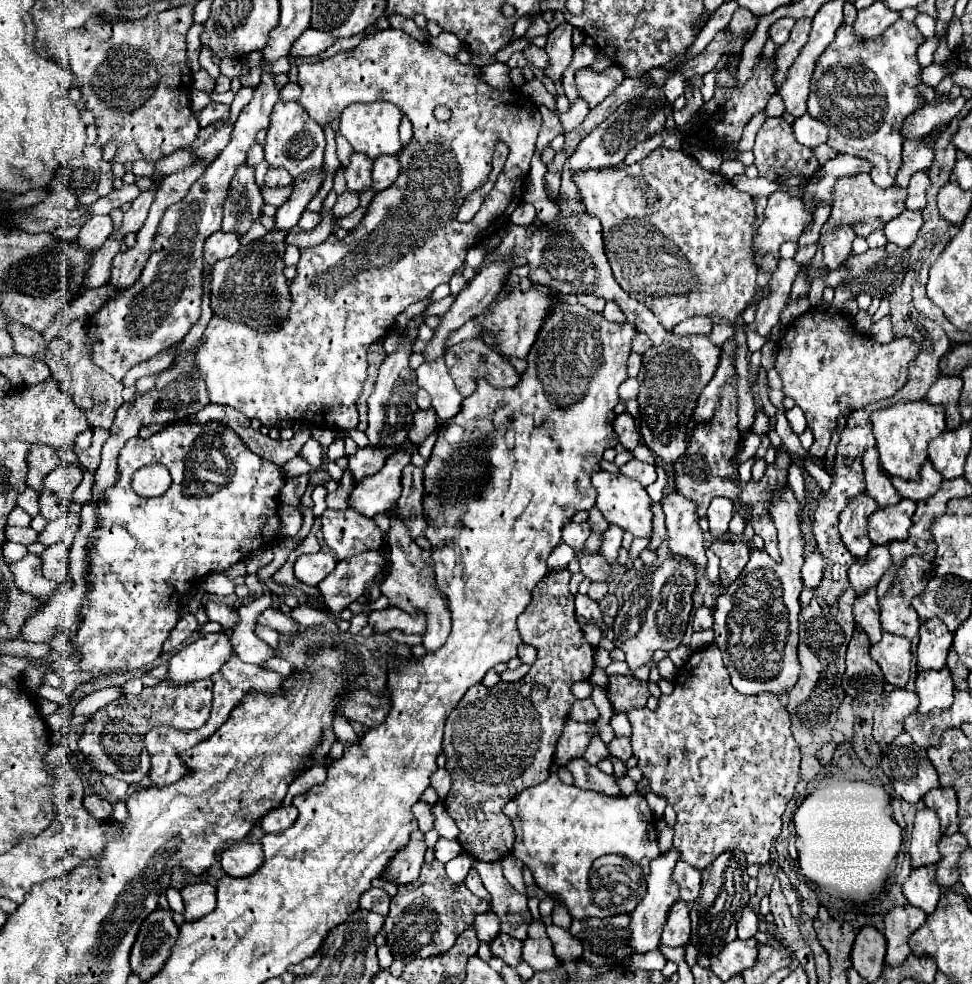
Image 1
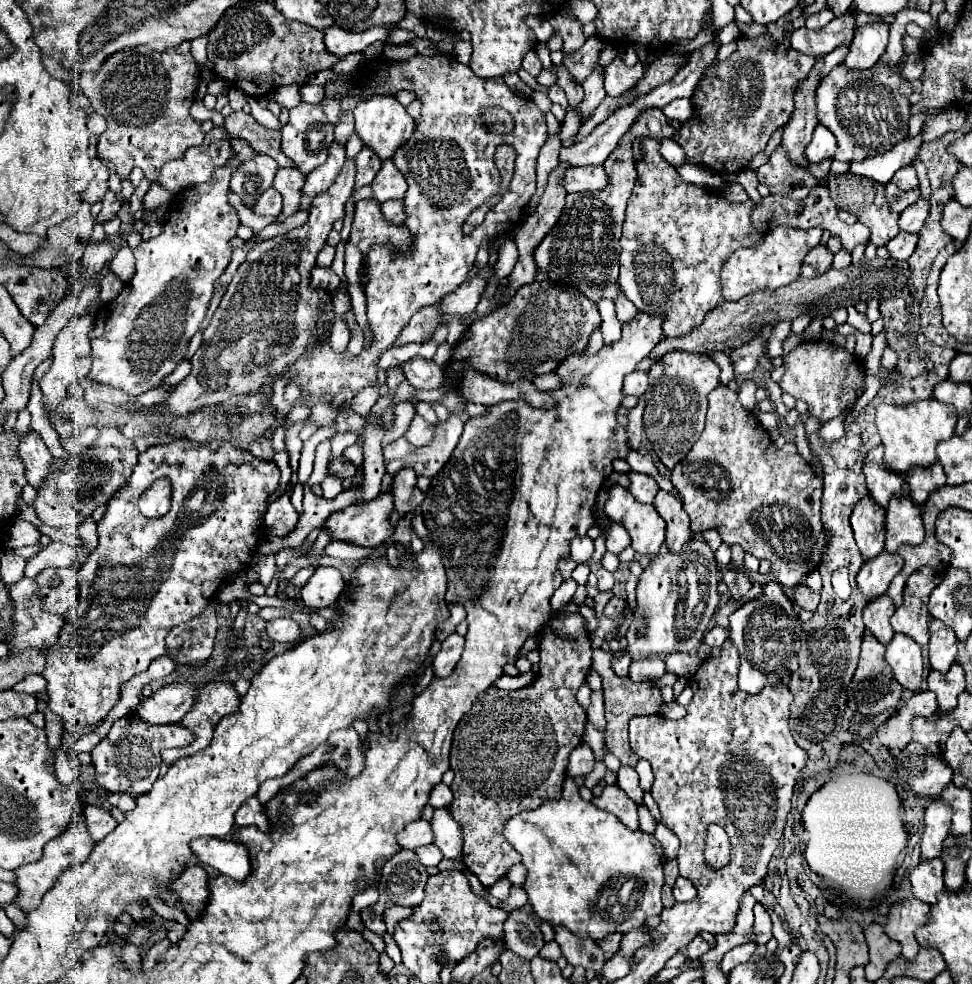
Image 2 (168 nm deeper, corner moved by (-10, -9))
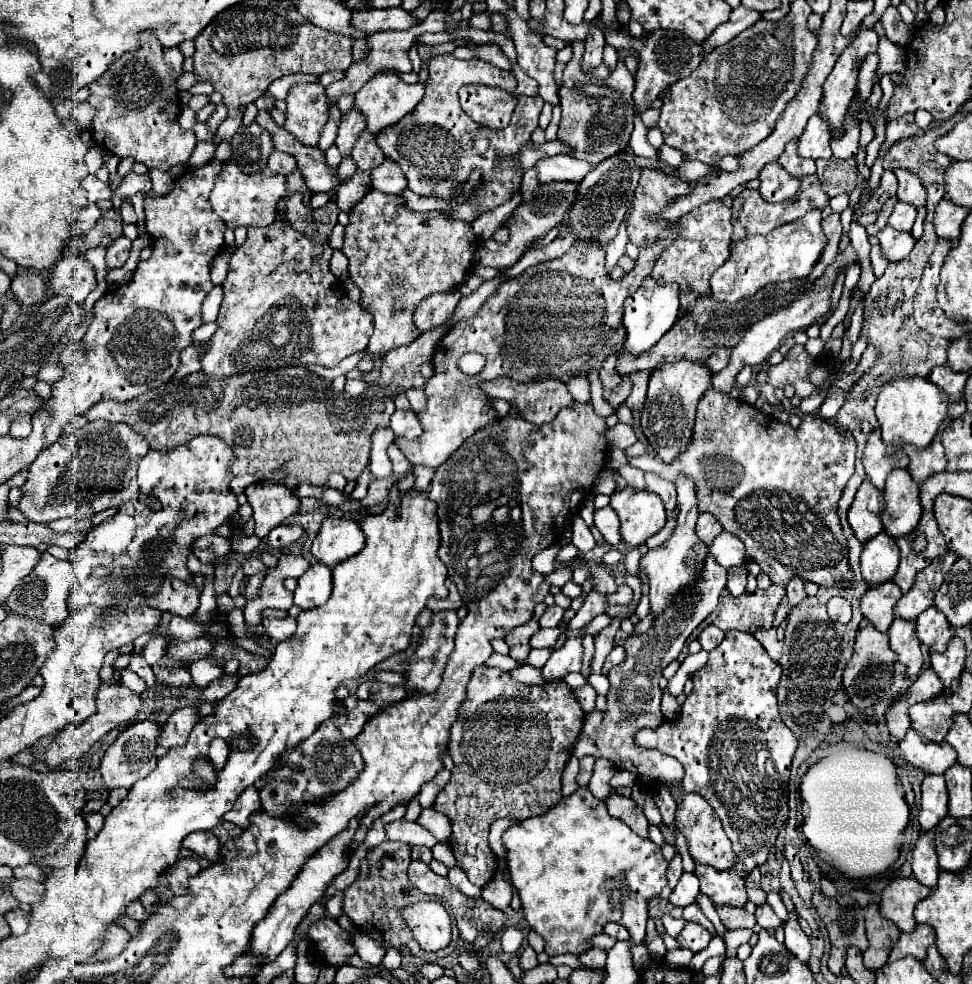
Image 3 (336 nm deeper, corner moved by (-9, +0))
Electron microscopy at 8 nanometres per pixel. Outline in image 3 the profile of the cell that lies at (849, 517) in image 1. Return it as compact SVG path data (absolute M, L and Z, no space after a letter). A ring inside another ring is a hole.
M865 480L859 486L855 500L849 508L849 526L859 542L865 544L871 538L875 538L875 534L883 532L881 512L883 512L883 492L871 486L869 480Z

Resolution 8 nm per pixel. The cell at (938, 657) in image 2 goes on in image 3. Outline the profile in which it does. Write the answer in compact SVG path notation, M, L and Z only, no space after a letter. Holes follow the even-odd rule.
M931 606L917 618L917 636L931 652L943 652L947 650L947 642L951 642L953 632L945 614Z

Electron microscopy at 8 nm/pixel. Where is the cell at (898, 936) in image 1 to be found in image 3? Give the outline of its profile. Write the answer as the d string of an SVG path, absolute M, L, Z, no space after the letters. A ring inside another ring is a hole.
M897 878L893 880L881 896L881 914L891 920L901 932L915 930L915 918L913 910L919 900L931 896L931 888L919 884L915 878Z

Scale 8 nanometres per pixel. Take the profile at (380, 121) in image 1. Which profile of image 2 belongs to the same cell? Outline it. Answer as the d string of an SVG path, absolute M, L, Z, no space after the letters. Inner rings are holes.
M374 95L368 101L360 101L354 109L354 117L356 117L356 133L360 135L366 147L372 147L376 151L376 155L382 161L392 159L396 149L404 145L410 139L412 131L416 129L416 123L408 115L406 107L400 105L392 95Z

